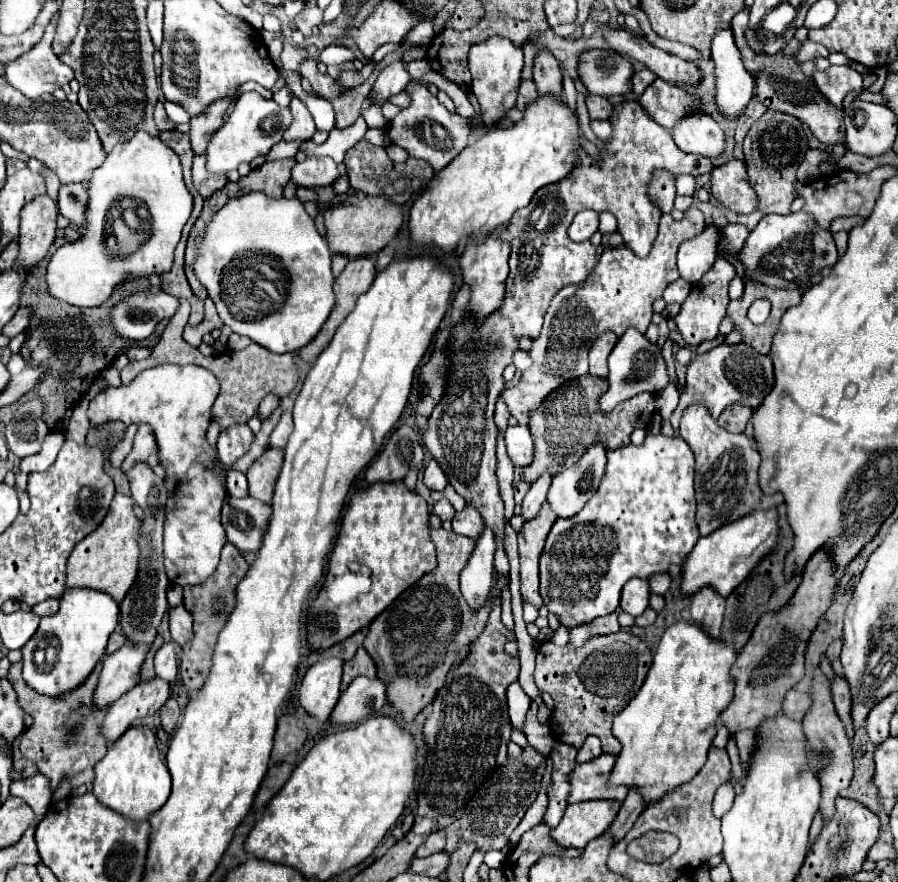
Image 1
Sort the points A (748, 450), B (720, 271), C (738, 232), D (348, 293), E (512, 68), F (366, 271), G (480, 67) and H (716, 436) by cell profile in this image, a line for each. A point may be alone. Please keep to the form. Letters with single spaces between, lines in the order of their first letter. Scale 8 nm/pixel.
A H
B
C
D F
E G

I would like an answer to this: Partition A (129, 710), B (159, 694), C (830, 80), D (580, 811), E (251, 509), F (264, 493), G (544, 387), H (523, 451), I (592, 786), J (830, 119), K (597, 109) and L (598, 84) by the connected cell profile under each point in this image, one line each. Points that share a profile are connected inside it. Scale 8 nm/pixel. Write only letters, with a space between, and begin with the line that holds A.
A B
C
D
E
F
G
H
I
J
K
L

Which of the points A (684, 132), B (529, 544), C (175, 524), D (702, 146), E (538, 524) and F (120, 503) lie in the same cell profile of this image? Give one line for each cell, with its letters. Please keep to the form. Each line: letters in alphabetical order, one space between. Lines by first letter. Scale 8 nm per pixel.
A D
B E
C
F

